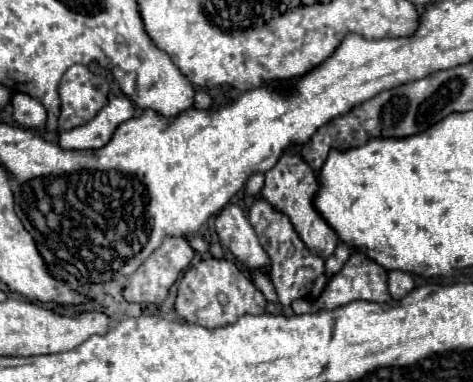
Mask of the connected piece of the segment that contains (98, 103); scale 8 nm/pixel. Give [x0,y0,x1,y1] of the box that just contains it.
[58,65,110,129]

